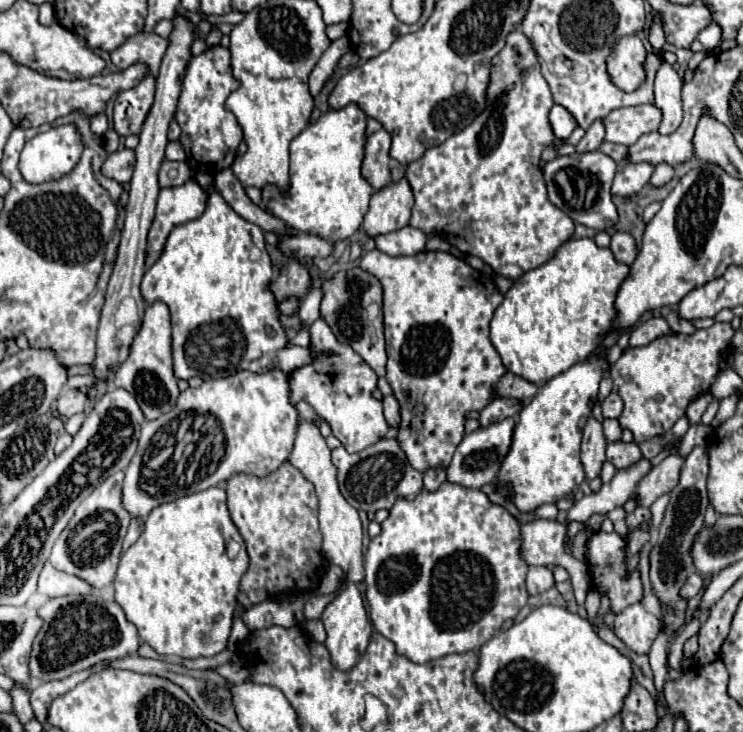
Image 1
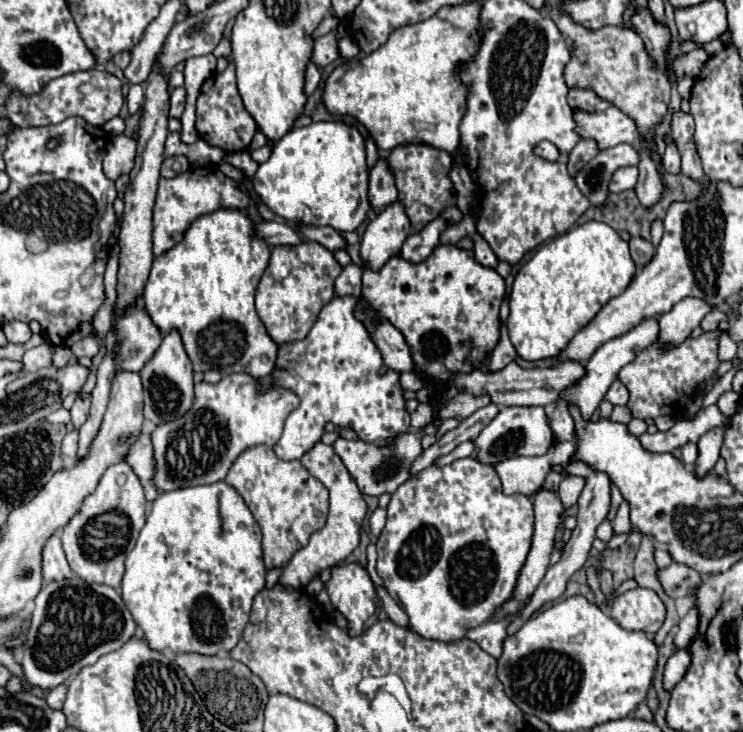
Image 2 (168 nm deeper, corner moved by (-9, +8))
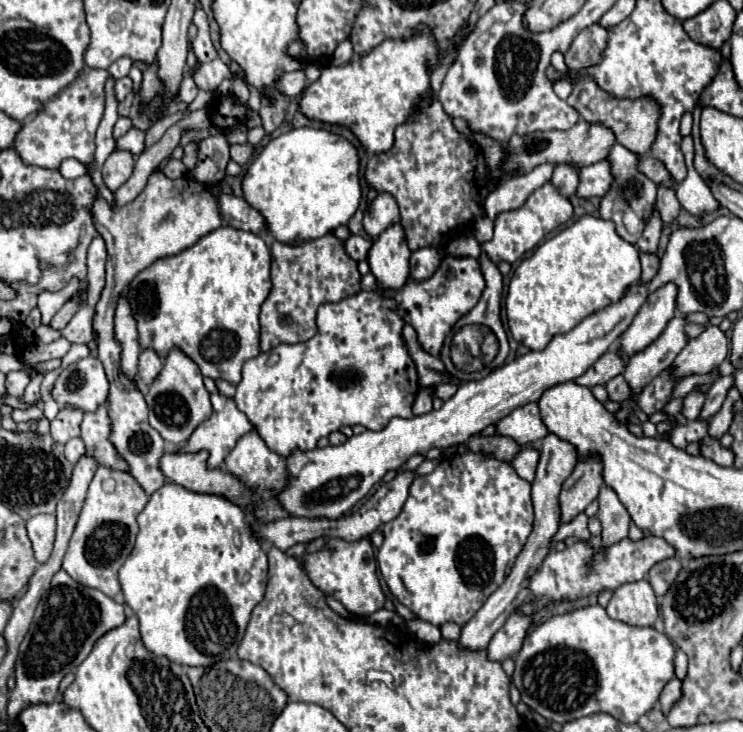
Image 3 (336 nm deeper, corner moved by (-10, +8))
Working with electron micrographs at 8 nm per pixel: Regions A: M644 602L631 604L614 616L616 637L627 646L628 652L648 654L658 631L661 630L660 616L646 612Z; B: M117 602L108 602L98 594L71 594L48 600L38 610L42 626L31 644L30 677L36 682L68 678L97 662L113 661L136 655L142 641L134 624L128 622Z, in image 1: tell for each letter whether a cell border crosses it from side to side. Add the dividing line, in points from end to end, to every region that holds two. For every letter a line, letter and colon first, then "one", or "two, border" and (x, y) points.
A: one
B: one

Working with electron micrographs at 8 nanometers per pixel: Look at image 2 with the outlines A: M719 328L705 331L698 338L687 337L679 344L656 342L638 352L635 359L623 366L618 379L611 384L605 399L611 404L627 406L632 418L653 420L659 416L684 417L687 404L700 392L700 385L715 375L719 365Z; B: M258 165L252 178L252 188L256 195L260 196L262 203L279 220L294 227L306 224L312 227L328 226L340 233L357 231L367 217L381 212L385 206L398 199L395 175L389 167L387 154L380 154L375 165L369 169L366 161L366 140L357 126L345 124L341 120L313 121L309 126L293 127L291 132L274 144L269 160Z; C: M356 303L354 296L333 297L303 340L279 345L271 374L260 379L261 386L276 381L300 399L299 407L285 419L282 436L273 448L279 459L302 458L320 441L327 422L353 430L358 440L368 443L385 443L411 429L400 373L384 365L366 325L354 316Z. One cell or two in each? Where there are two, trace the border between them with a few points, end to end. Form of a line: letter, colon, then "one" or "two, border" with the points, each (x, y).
A: two, border (618, 378), (629, 394), (626, 404)
B: two, border (369, 169), (367, 194), (373, 213)
C: one

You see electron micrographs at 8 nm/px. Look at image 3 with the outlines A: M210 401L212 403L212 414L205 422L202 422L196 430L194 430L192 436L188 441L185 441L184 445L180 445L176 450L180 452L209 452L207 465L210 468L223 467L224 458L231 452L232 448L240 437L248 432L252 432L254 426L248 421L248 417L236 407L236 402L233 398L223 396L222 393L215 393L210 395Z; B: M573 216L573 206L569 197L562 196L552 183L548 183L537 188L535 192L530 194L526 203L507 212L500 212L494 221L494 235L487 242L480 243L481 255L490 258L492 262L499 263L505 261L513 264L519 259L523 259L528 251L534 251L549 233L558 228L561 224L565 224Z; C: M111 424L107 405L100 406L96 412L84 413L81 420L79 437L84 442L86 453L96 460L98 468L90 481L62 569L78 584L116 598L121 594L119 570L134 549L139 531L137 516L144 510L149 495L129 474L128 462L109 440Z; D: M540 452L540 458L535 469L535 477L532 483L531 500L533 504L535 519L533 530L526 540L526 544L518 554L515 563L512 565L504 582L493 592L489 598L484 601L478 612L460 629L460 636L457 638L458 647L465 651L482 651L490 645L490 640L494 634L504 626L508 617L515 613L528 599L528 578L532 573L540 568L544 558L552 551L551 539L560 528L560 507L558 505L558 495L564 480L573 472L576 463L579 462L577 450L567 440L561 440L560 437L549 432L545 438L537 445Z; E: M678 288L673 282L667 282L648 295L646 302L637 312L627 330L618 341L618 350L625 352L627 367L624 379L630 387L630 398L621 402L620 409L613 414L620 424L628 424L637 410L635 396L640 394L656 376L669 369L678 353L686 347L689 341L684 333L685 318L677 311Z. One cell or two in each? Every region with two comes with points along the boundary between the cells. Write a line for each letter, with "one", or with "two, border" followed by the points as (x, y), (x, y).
A: one
B: one
C: two, border (98, 467), (104, 465), (128, 473)
D: one
E: two, border (677, 314), (646, 347), (626, 358)

